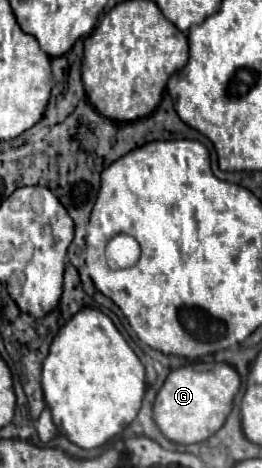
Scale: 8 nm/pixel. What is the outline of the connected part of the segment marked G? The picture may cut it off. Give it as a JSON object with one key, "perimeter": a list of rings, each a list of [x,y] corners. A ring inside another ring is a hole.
{"perimeter":[[[194,362],[172,370],[154,400],[154,422],[160,432],[180,444],[194,444],[208,440],[222,428],[232,410],[234,396],[240,390],[240,376],[230,364]]]}

